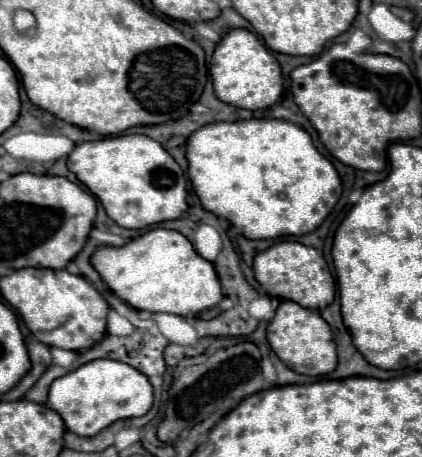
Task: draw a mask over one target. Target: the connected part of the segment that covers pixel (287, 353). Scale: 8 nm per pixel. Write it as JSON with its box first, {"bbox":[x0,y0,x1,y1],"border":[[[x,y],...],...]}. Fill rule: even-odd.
{"bbox":[268,301,336,377],"border":[[[282,301],[276,309],[276,315],[268,325],[268,341],[274,353],[296,373],[316,377],[336,369],[336,343],[330,325],[320,317],[318,311],[304,309],[294,301]]]}

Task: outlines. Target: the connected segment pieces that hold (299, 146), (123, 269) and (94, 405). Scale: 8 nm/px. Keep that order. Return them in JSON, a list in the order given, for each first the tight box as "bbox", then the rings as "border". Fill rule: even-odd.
[{"bbox":[186,119,342,239],"border":[[[282,119],[208,123],[188,137],[186,159],[202,207],[240,227],[246,239],[310,233],[342,195],[334,165],[318,153],[302,127]]]},{"bbox":[90,229,224,317],"border":[[[150,229],[120,247],[98,245],[90,257],[90,263],[110,291],[136,311],[188,317],[218,305],[224,297],[214,265],[200,257],[192,243],[174,229]]]},{"bbox":[48,359,152,437],"border":[[[96,359],[54,379],[48,389],[48,405],[62,417],[68,431],[94,437],[118,419],[146,415],[152,407],[152,385],[144,373],[122,361]]]}]

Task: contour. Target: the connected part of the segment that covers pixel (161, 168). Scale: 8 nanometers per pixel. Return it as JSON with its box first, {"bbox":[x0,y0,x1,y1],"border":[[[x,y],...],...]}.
{"bbox":[68,135,186,229],"border":[[[120,135],[78,143],[68,155],[68,169],[96,195],[108,217],[126,229],[178,219],[186,211],[186,179],[164,147],[146,135]]]}

